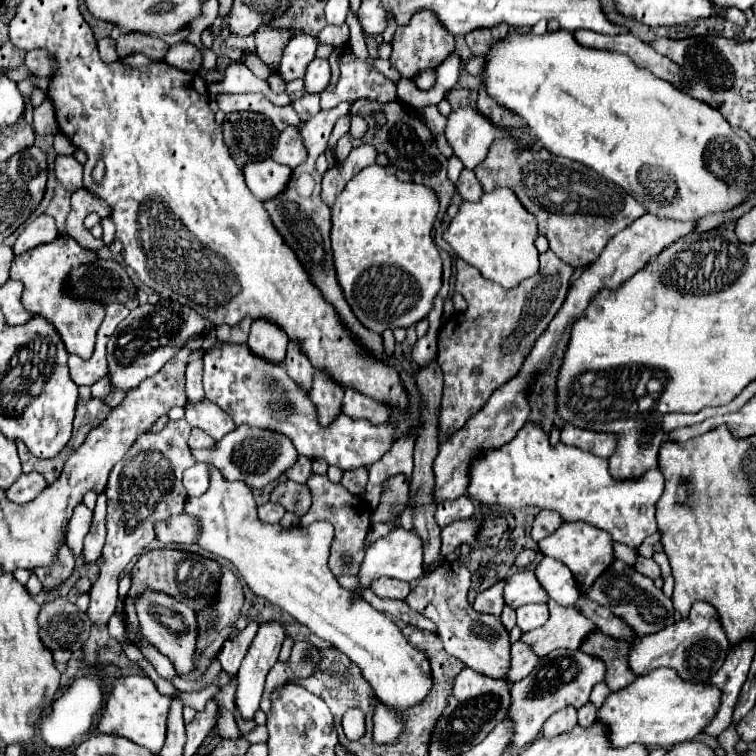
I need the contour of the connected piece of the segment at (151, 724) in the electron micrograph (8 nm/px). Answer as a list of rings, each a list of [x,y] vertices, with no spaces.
[[[124,675],[116,681],[110,697],[106,699],[102,719],[98,723],[98,731],[118,733],[138,743],[140,747],[148,749],[150,753],[160,753],[166,741],[170,703],[172,703],[172,697],[162,695],[148,675]]]

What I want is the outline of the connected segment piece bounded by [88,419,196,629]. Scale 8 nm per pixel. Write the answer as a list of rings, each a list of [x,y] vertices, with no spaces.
[[[180,419],[168,421],[168,425],[156,435],[138,437],[136,445],[132,445],[132,449],[114,465],[108,477],[108,535],[102,549],[104,565],[100,569],[98,581],[92,585],[88,607],[88,617],[98,629],[104,629],[114,615],[114,607],[118,601],[118,579],[122,569],[126,569],[132,557],[142,553],[154,541],[156,521],[164,521],[184,511],[184,501],[188,499],[188,493],[182,485],[182,473],[196,463],[186,443],[190,429],[192,427],[184,419]]]

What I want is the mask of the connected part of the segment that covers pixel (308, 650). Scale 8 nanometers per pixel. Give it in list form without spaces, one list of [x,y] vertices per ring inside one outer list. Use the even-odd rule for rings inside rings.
[[[296,641],[292,647],[292,653],[286,661],[276,661],[276,665],[272,667],[272,671],[266,677],[266,689],[264,689],[264,697],[260,703],[260,709],[264,713],[268,713],[270,709],[270,693],[282,685],[284,681],[294,681],[294,679],[306,679],[312,677],[318,667],[320,667],[320,649],[316,649],[312,643],[308,641]]]

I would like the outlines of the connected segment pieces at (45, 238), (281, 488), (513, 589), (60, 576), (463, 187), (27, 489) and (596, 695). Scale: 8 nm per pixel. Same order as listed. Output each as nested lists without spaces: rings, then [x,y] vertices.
[[[42,213],[38,219],[32,221],[32,225],[28,225],[28,227],[20,233],[20,237],[18,237],[18,241],[14,243],[12,249],[14,249],[16,255],[20,255],[20,253],[24,253],[24,251],[28,251],[28,249],[32,249],[32,247],[36,247],[36,245],[54,241],[54,237],[56,237],[54,217]]]
[[[288,479],[288,481],[278,483],[272,489],[270,501],[278,503],[278,505],[286,507],[286,511],[292,511],[298,517],[302,517],[310,509],[310,491],[304,483],[296,483],[296,481]]]
[[[520,569],[506,579],[504,599],[510,607],[520,607],[526,603],[548,603],[548,595],[544,593],[542,585],[536,581],[534,571]]]
[[[62,547],[58,551],[56,565],[52,565],[52,567],[40,567],[40,569],[34,571],[46,589],[60,587],[60,583],[70,577],[70,573],[74,569],[74,559],[68,559],[68,555],[70,555],[68,547]]]
[[[468,169],[462,171],[460,179],[456,181],[456,189],[458,189],[458,193],[460,193],[460,197],[464,201],[478,201],[482,197],[482,193],[484,193],[484,189],[482,189],[476,173],[468,171]]]
[[[22,473],[20,479],[6,491],[6,495],[14,503],[26,503],[26,501],[32,501],[34,497],[38,497],[46,487],[48,487],[48,483],[44,481],[44,475]]]
[[[601,682],[596,684],[590,694],[589,700],[592,701],[592,703],[599,708],[603,702],[605,701],[606,697],[611,693],[608,686],[605,684],[605,682]]]

